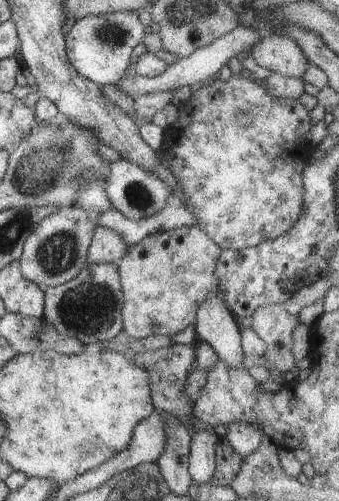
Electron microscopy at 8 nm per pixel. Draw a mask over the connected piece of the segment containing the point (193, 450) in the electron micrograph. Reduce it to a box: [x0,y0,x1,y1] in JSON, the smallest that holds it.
[188,428,219,484]

